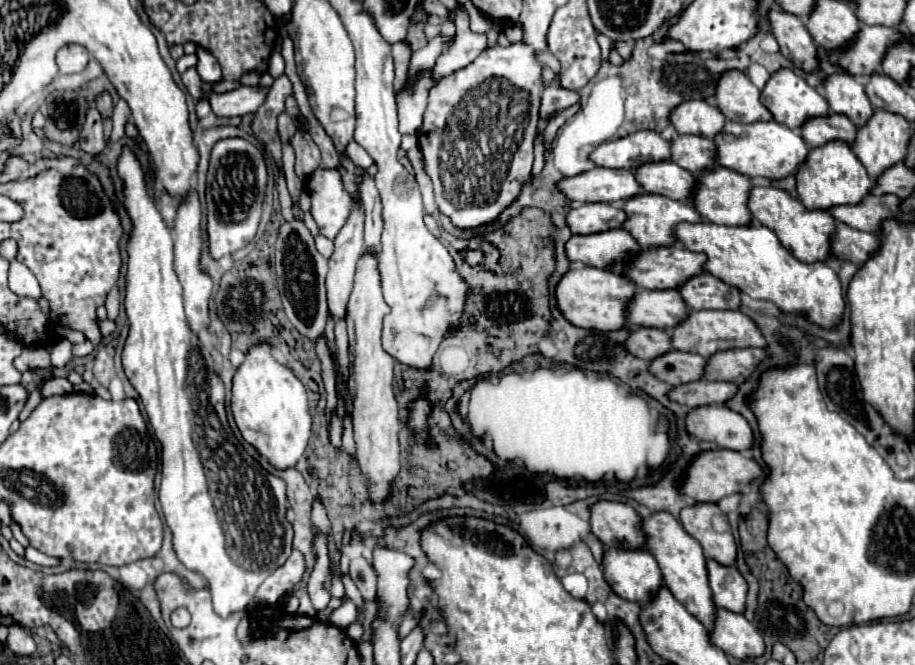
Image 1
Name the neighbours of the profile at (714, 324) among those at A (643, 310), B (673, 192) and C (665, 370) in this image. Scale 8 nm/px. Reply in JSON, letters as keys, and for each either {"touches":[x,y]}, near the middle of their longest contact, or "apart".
{"A":{"touches":[682,321]},"B":"apart","C":{"touches":[691,353]}}

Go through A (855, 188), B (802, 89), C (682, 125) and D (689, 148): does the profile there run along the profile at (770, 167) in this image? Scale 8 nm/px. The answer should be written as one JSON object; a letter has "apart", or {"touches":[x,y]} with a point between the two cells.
{"A":{"touches":[803,162]},"B":{"touches":[785,125]},"C":{"touches":[721,131]},"D":{"touches":[716,151]}}

